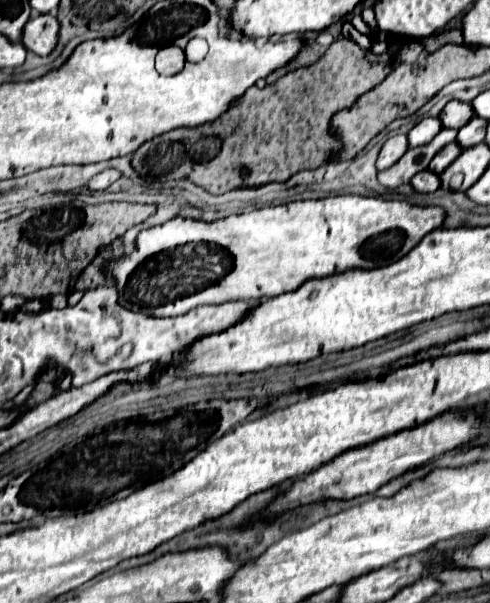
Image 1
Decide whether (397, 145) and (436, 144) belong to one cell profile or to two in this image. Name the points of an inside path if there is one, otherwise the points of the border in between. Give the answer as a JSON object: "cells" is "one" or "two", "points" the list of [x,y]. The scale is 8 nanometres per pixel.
{"cells":"two","points":[[378,171],[383,171],[394,165],[402,155],[407,153],[409,148]]}

